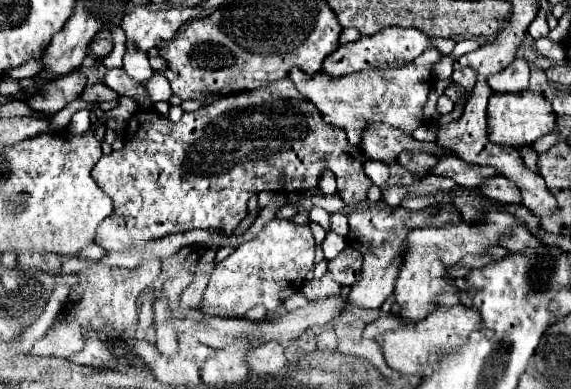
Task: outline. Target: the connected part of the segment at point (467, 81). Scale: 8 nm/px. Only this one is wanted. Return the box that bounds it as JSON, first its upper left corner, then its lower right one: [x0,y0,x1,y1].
[451,67,477,93]

